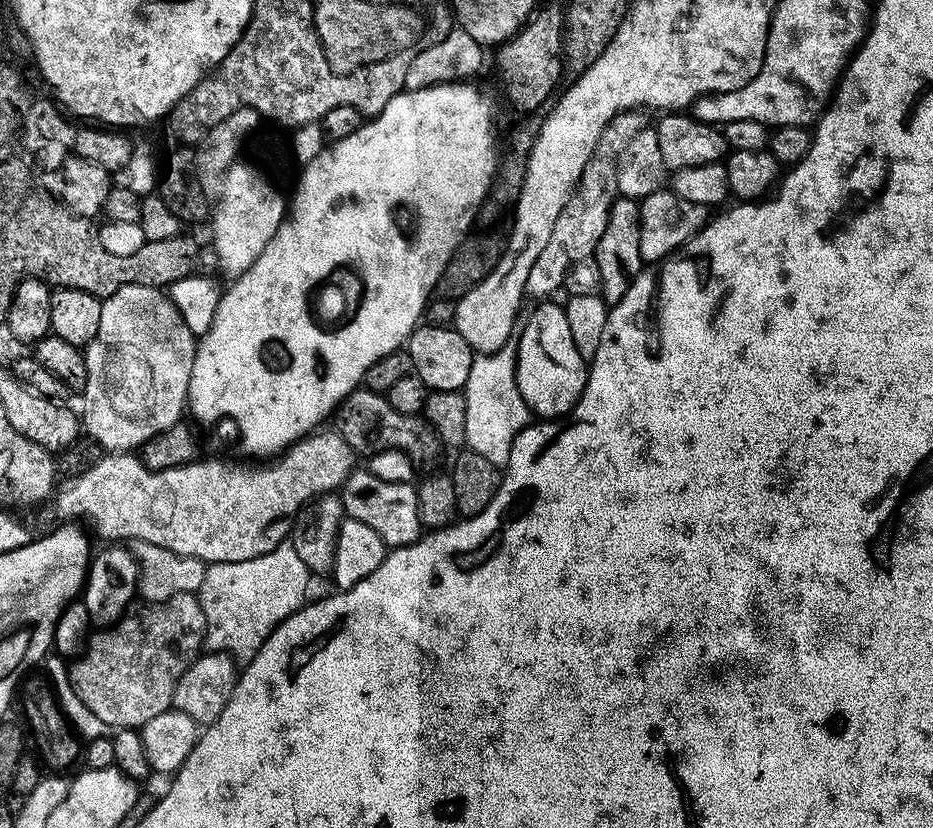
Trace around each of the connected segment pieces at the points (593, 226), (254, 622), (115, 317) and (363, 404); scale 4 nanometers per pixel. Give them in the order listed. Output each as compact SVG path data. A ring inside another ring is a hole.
M644 110L620 112L602 130L602 138L598 138L598 146L594 148L594 154L590 156L590 162L586 164L586 170L582 170L580 181L575 190L570 194L566 206L562 206L562 214L554 221L554 230L550 230L550 239L542 254L538 254L538 262L530 266L530 278L526 278L524 287L525 297L540 300L543 296L552 296L563 289L564 279L574 266L574 262L582 262L582 258L593 255L606 230L606 222L610 218L612 204L618 198L616 183L618 182L618 164L622 158L622 152L630 145L630 140L639 131L649 127L649 113Z
M284 541L258 558L238 563L216 563L209 565L204 572L203 584L199 590L200 605L208 622L205 636L205 649L209 652L226 652L239 665L246 665L253 660L262 641L271 634L273 629L302 608L307 601L308 567L294 550L291 541Z
M127 284L118 290L114 290L114 294L103 297L98 332L96 332L92 341L83 349L84 362L86 364L86 382L82 389L82 395L84 395L84 416L82 412L83 431L85 433L89 432L104 447L103 451L105 453L128 454L133 450L139 449L140 445L145 444L150 438L154 438L156 432L161 432L170 426L181 423L183 416L180 415L185 415L188 403L190 370L194 366L197 343L197 336L190 330L190 326L186 326L181 312L174 304L171 295L165 289L142 286L141 284Z
M365 386L354 389L336 405L335 420L334 431L346 438L353 452L364 458L387 448L397 448L410 457L413 465L420 466L434 463L442 451L439 437L423 415L398 414L398 410L390 406L387 395L372 392Z

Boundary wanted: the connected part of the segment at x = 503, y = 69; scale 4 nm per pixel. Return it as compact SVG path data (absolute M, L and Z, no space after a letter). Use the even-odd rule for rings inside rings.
M545 3L543 6L537 8L536 11L533 12L532 15L529 17L528 24L526 24L519 32L517 32L511 40L499 45L498 48L498 52L500 52L500 57L497 58L496 64L498 67L500 67L500 80L502 83L504 83L504 88L506 91L508 91L509 98L512 99L514 103L516 103L517 110L520 112L528 112L524 114L535 113L532 112L535 110L535 108L542 107L544 103L546 103L545 105L547 105L549 103L548 95L551 94L552 87L554 87L555 84L559 82L560 76L562 77L562 53L564 51L564 20L566 17L566 12L563 7L562 9L560 9L559 6L556 4L547 4L548 3Z

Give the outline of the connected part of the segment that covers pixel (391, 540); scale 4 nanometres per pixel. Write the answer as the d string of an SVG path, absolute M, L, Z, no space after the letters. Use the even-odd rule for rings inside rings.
M354 470L346 478L346 482L338 490L340 501L344 504L347 519L357 520L370 526L378 538L389 549L405 548L414 543L422 535L419 518L419 491L412 484L402 482L382 482L382 478L374 478L367 470Z

